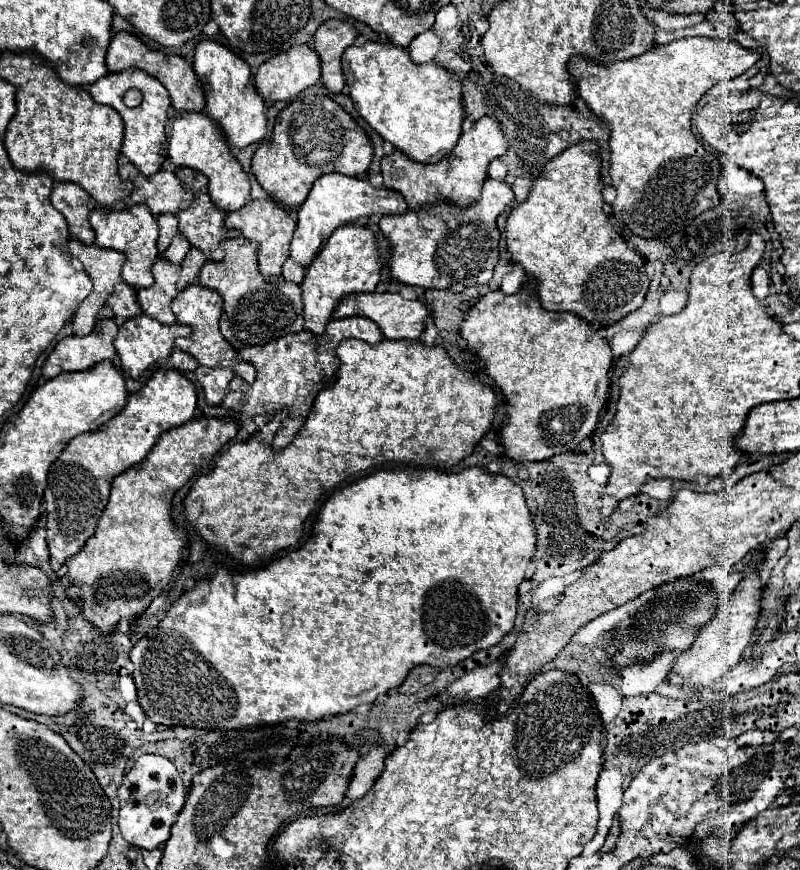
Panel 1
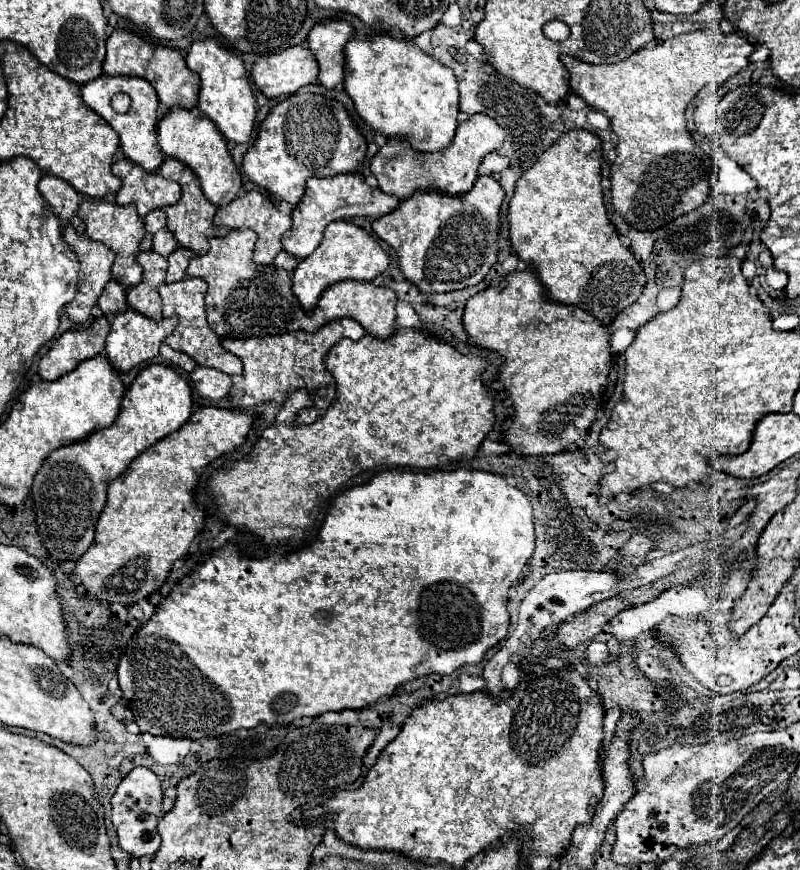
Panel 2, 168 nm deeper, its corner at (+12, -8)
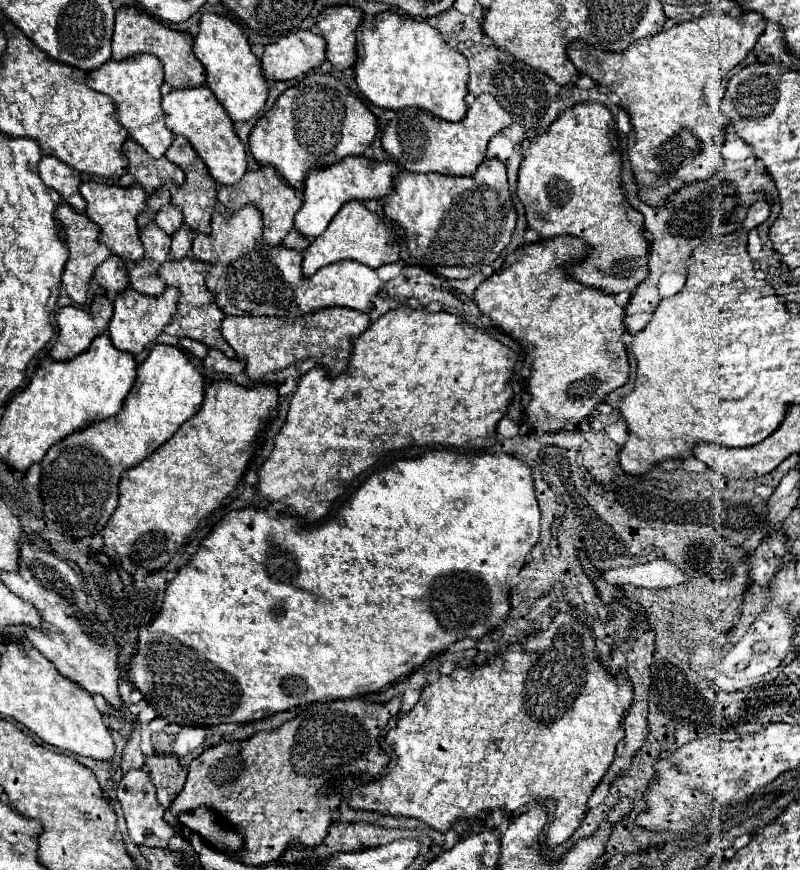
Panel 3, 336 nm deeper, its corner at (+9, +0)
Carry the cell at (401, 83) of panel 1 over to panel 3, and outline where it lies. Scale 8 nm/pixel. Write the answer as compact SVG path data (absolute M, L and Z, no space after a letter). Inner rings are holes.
M381 12L373 18L363 20L357 28L357 62L355 62L355 80L363 96L385 110L405 110L421 108L433 116L447 122L461 122L465 118L465 94L467 94L467 60L455 50L449 50L443 36L431 28L425 20L415 20L409 16L399 16L395 12Z

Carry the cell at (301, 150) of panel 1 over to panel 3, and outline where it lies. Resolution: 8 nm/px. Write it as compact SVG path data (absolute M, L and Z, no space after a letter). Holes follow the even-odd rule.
M313 72L287 88L273 108L257 120L249 136L249 150L257 164L273 166L291 188L303 190L311 168L325 168L347 156L361 156L375 136L377 120L357 94L335 76Z

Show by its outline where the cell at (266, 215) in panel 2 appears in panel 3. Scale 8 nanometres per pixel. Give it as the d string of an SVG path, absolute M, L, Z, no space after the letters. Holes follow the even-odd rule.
M257 168L257 170L251 170L247 172L237 184L233 186L221 186L217 190L217 196L219 196L219 202L223 206L227 206L229 210L237 210L237 208L243 208L247 204L253 204L255 208L259 208L261 216L263 216L263 240L269 244L269 246L277 246L281 244L281 240L287 236L287 232L293 228L293 218L297 214L297 210L301 208L301 194L295 192L291 186L287 186L283 182L283 178L273 170L273 168Z

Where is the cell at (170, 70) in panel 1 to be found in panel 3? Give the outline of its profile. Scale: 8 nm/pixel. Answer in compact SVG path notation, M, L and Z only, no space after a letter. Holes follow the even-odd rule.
M123 6L117 10L115 16L115 34L113 34L113 60L123 60L123 58L131 58L135 54L153 54L161 60L163 68L165 68L165 82L171 88L199 88L205 84L205 68L203 64L195 58L193 50L193 38L187 32L177 32L171 30L169 26L159 24L155 18L151 18L149 14L137 10L137 8L129 8Z

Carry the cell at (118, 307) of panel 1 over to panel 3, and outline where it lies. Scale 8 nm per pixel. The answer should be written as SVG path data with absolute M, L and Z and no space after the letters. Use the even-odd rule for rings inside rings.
M109 256L95 274L97 284L109 294L109 296L117 296L121 294L127 286L129 286L129 278L127 278L127 268L125 262L117 256Z

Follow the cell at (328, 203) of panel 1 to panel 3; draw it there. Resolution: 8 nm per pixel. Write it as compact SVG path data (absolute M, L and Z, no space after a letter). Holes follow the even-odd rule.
M351 156L327 168L313 168L305 180L303 206L295 214L295 230L309 240L321 236L343 204L351 200L381 200L393 194L393 176L397 172L399 168L395 166L395 162L371 162L365 156Z

